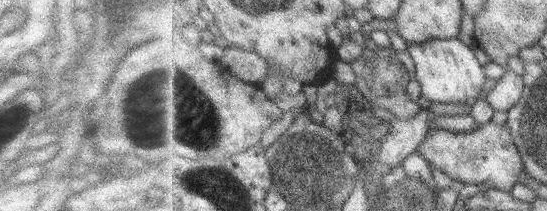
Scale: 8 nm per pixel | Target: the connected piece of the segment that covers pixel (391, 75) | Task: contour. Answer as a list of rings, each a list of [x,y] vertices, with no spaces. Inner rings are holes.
[[[365,48],[364,54],[352,62],[352,68],[356,78],[354,83],[373,105],[388,109],[404,121],[417,117],[423,111],[424,108],[409,96],[408,88],[413,76],[393,48]]]

